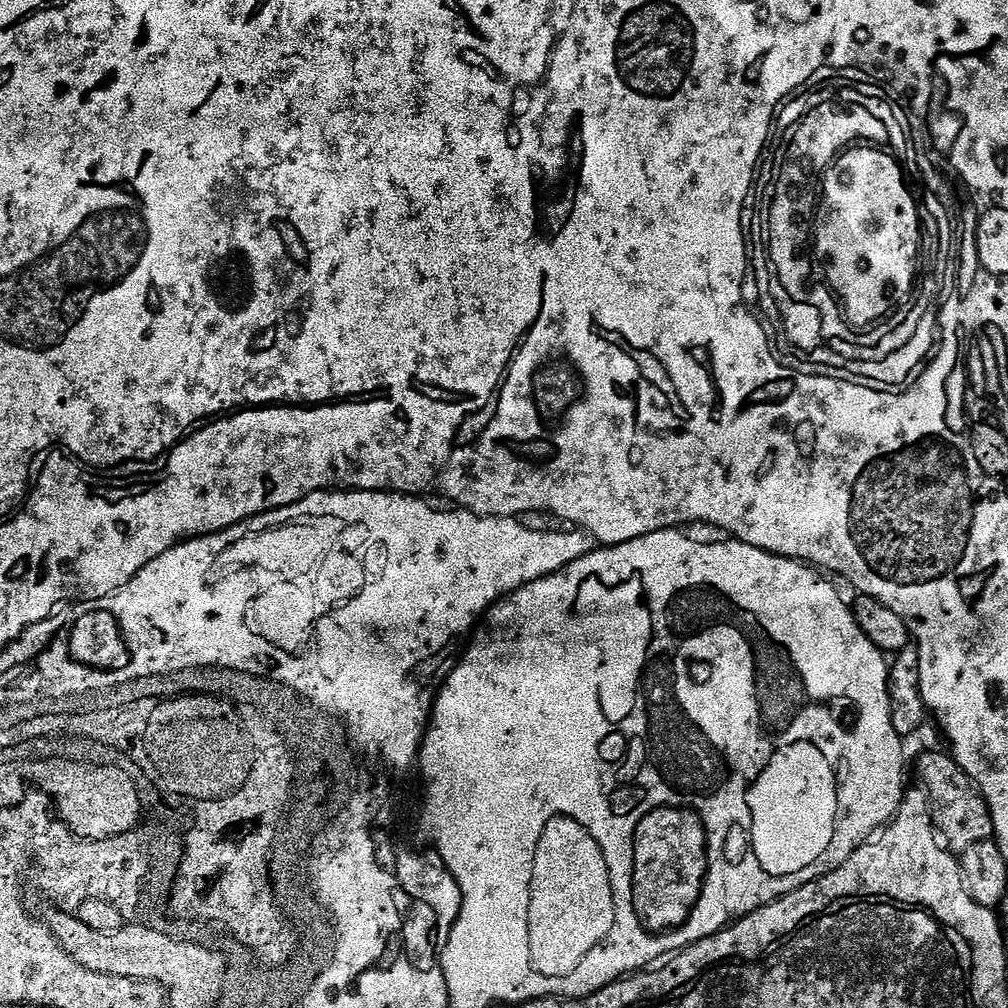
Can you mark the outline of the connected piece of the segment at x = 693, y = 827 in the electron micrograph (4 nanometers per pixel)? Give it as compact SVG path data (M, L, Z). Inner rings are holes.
M656 808L650 814L646 814L646 818L642 818L642 822L636 825L634 835L630 840L630 883L632 885L632 905L636 911L636 916L640 920L642 927L647 932L663 934L671 932L674 928L680 928L690 918L690 914L694 910L694 906L698 902L698 898L704 889L704 879L708 877L708 831L704 828L704 821L700 819L697 812L693 812L691 808Z

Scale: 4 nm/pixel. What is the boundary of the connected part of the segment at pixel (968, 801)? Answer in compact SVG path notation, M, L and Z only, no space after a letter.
M924 752L916 764L920 775L919 783L928 793L928 802L932 809L932 822L949 852L962 854L974 842L993 839L992 815L988 803L980 793L971 776L956 765L951 755L940 752Z

